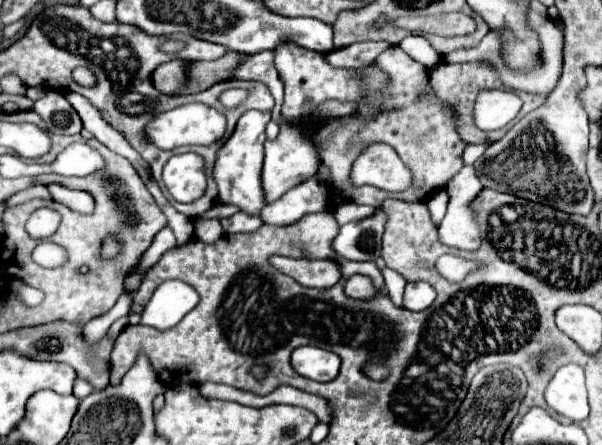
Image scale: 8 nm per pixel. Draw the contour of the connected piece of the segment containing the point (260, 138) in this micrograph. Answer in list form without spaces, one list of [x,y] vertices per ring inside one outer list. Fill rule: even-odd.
[[[246,111],[238,125],[234,135],[226,141],[226,145],[218,151],[216,167],[214,167],[214,179],[218,181],[220,189],[220,201],[224,205],[238,205],[240,211],[246,211],[250,215],[258,215],[262,207],[266,205],[262,201],[262,159],[264,159],[264,141],[266,141],[266,125],[270,121],[270,111]]]

